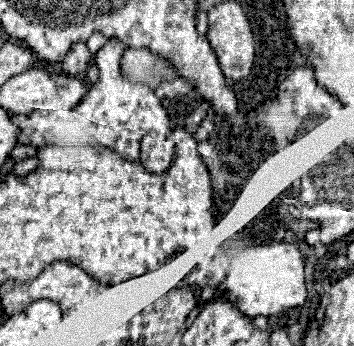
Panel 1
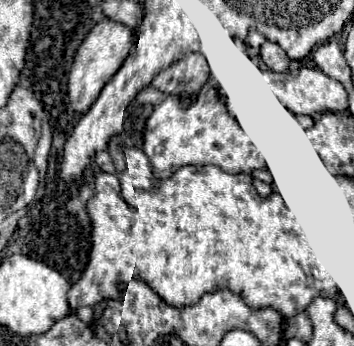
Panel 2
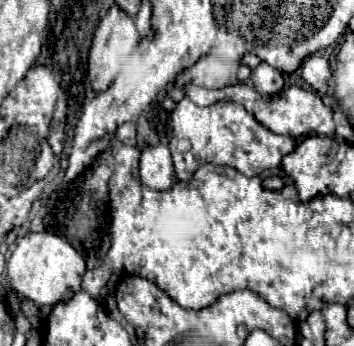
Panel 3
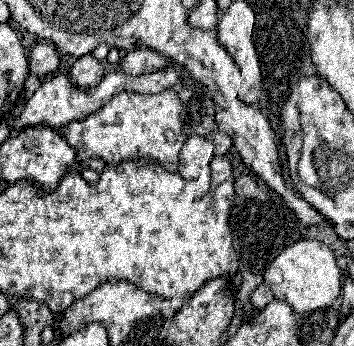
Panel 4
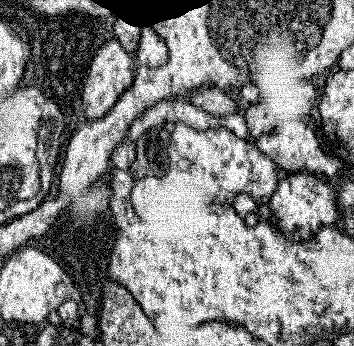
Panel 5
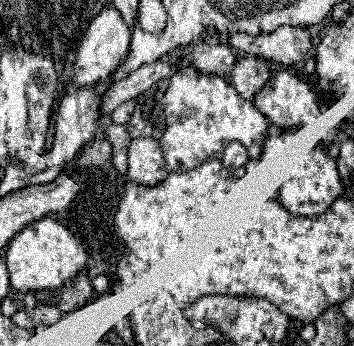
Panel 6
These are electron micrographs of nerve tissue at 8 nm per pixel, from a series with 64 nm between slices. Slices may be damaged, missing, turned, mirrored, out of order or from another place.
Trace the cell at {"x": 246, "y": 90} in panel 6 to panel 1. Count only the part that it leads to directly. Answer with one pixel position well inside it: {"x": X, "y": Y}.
{"x": 77, "y": 57}

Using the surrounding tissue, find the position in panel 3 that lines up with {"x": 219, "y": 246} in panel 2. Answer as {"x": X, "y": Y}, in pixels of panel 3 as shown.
{"x": 232, "y": 248}

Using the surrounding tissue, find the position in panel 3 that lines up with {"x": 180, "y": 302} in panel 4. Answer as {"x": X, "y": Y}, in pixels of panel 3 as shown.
{"x": 170, "y": 291}

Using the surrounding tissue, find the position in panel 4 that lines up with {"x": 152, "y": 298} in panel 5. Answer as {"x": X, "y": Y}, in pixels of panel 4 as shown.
{"x": 184, "y": 282}

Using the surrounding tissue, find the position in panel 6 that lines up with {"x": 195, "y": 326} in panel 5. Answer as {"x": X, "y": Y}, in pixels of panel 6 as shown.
{"x": 208, "y": 299}

